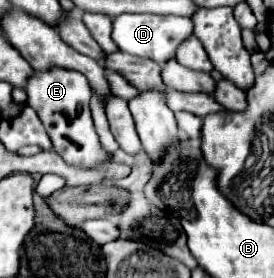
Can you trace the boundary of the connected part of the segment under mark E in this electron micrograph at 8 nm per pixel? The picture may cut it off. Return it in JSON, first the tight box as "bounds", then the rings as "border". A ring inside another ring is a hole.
{"bounds":[27,68,107,166],"border":[[[49,68],[45,72],[33,72],[27,80],[29,90],[29,106],[43,120],[51,140],[53,150],[63,156],[63,160],[73,166],[93,166],[95,162],[105,162],[107,152],[99,146],[99,138],[89,112],[91,88],[87,78],[81,72],[65,70],[65,68]]]}

